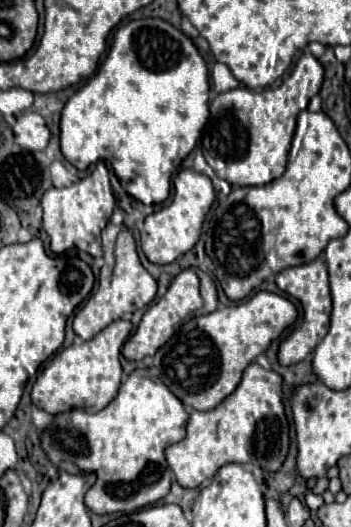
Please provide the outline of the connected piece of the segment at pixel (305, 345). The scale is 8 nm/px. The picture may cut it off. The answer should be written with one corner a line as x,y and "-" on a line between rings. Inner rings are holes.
314,259
312,263
298,265
298,267
288,267
276,275
276,285
288,293
290,297
298,299
304,311
304,319
300,327
296,327
278,347
278,363
280,365
296,365
304,361
316,345
324,339
330,327
330,311
332,311
332,299
330,299
330,287
328,287
328,271
326,263
322,259

